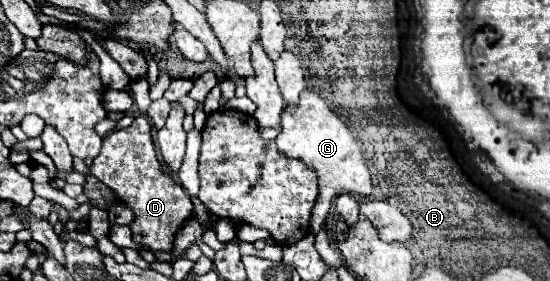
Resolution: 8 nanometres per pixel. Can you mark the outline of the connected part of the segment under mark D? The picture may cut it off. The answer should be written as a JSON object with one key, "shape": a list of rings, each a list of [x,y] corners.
{"shape":[[[137,117],[131,127],[119,129],[103,139],[103,149],[93,159],[91,175],[113,189],[117,197],[133,209],[135,221],[131,223],[131,231],[137,243],[143,243],[155,251],[173,249],[175,233],[191,217],[193,203],[185,189],[163,171],[151,141],[151,125],[145,117]]]}

